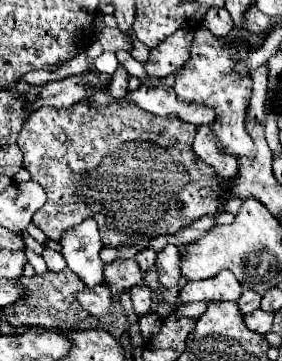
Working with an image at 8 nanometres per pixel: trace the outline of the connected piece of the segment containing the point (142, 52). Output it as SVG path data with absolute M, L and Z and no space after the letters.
M131 29L130 33L134 44L131 55L141 63L147 62L150 53L149 48L137 39L133 29Z

